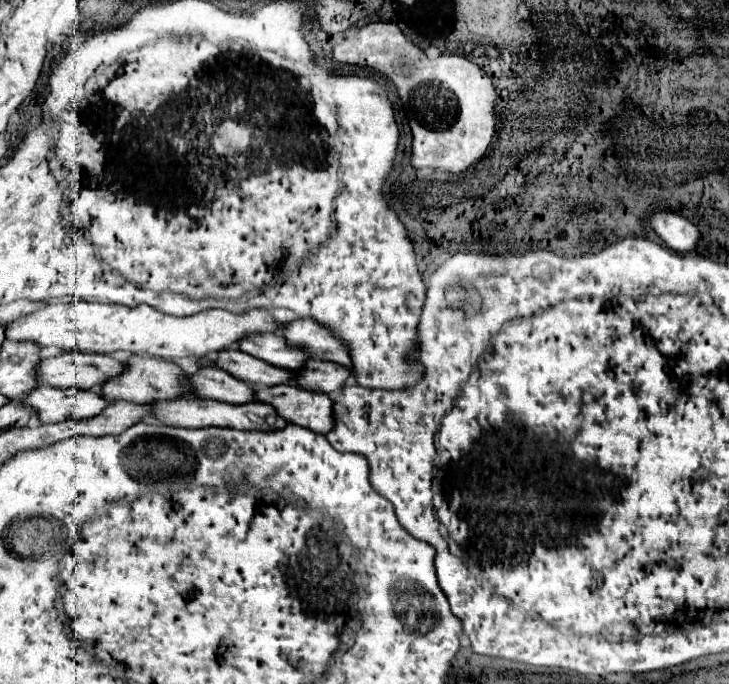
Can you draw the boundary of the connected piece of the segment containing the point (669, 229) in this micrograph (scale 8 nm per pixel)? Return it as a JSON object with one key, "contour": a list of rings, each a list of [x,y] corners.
{"contour":[[[656,213],[650,219],[650,225],[662,237],[662,241],[676,253],[696,251],[700,239],[702,239],[700,229],[692,221],[676,215],[676,213]]]}

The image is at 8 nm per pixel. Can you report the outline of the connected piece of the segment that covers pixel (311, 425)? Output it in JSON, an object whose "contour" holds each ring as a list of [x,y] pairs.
{"contour":[[[294,385],[256,387],[256,401],[274,405],[288,423],[306,427],[314,433],[326,435],[334,429],[334,401],[326,393]]]}

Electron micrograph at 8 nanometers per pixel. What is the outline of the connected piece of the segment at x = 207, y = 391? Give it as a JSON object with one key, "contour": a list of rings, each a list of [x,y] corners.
{"contour":[[[202,367],[198,373],[190,375],[190,385],[194,393],[202,399],[216,399],[226,403],[250,403],[254,401],[254,387],[246,381],[234,379],[218,367]]]}

